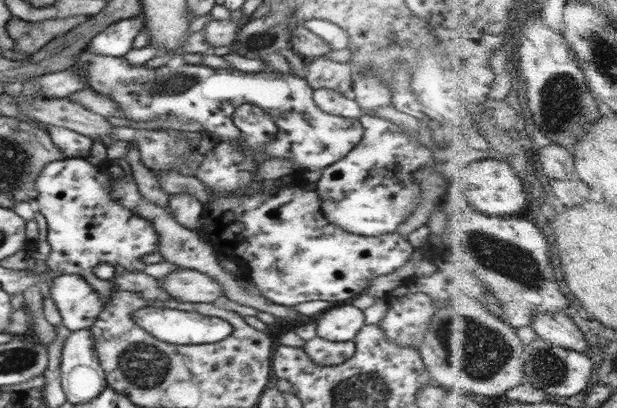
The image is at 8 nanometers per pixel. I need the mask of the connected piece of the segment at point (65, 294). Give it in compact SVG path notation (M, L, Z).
M63 274L50 285L50 299L53 299L57 310L63 317L62 325L71 332L91 329L97 317L106 307L106 300L94 291L83 277Z

